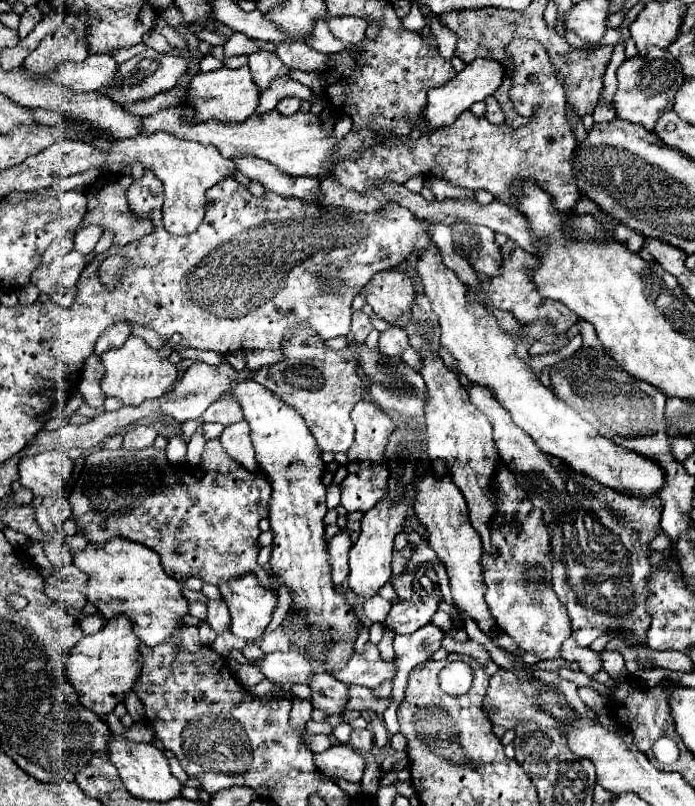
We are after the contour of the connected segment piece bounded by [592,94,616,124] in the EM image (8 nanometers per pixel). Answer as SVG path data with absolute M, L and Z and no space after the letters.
M600 94L600 100L598 100L598 106L594 108L594 122L610 122L616 118L616 112L614 112L614 106L610 102L604 100L604 96Z

